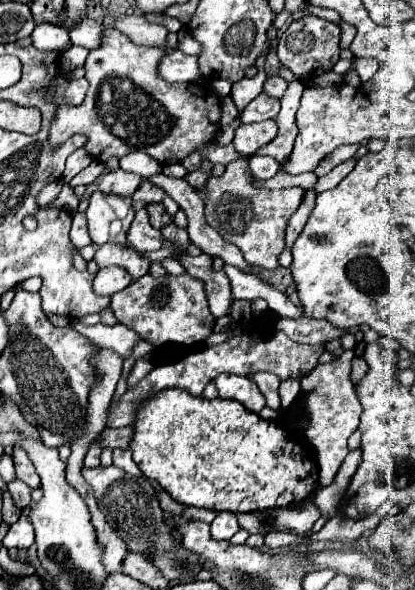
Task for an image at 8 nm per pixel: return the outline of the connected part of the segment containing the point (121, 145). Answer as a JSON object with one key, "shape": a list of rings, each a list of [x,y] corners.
{"shape":[[[103,27],[101,45],[89,51],[85,79],[91,83],[85,101],[79,107],[59,105],[49,131],[51,145],[59,145],[73,135],[87,137],[87,151],[97,161],[125,157],[133,151],[151,155],[161,165],[179,163],[191,151],[201,151],[211,163],[231,163],[241,155],[233,145],[211,145],[219,129],[219,97],[197,83],[165,83],[157,75],[157,63],[165,57],[165,47],[147,47],[133,43],[115,27]]]}

